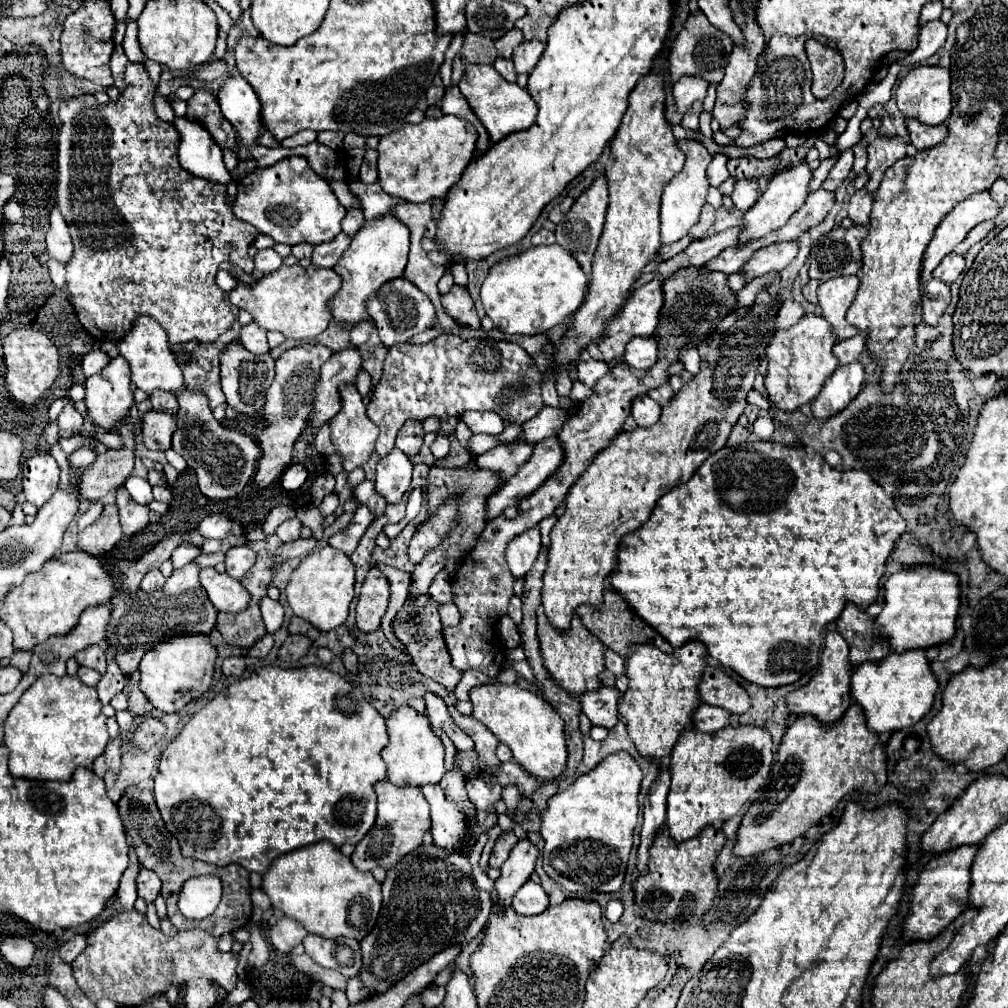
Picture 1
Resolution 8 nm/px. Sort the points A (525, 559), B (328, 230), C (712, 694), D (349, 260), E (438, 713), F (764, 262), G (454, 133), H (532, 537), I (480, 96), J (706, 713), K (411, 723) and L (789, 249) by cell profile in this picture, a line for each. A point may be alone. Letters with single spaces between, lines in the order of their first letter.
A H
B
C
D
E
F L
G
I
J
K

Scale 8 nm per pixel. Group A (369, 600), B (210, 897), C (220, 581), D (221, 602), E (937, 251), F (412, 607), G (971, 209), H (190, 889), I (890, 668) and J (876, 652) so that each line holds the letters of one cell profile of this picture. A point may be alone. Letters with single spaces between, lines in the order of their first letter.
A
B H
C D
E G
F
I
J

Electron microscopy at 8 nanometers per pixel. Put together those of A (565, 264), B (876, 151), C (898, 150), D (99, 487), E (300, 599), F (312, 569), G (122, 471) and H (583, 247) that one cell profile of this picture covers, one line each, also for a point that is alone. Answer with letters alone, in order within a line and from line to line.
A
B C
D G
E F
H

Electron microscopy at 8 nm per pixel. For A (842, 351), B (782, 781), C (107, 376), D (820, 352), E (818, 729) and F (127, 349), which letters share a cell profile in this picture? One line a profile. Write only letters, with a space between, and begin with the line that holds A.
A
B E
C
D
F

